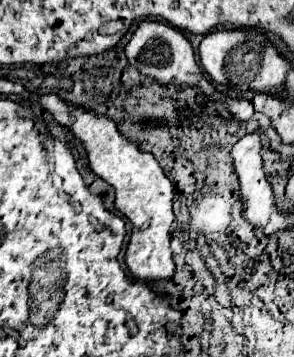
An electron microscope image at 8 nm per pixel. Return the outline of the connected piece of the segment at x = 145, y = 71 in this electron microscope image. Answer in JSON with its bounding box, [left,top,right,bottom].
[124,20,198,86]

